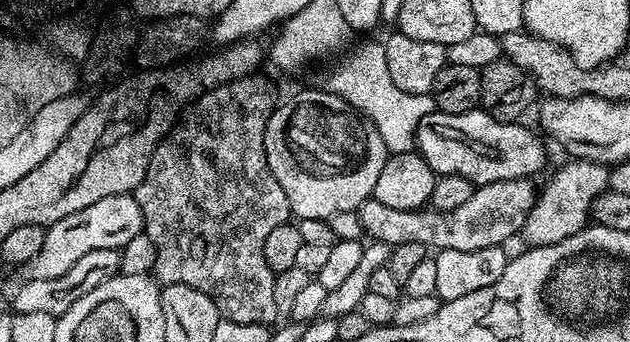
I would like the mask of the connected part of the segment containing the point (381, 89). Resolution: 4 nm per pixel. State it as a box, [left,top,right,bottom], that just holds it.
[325,43,436,156]

